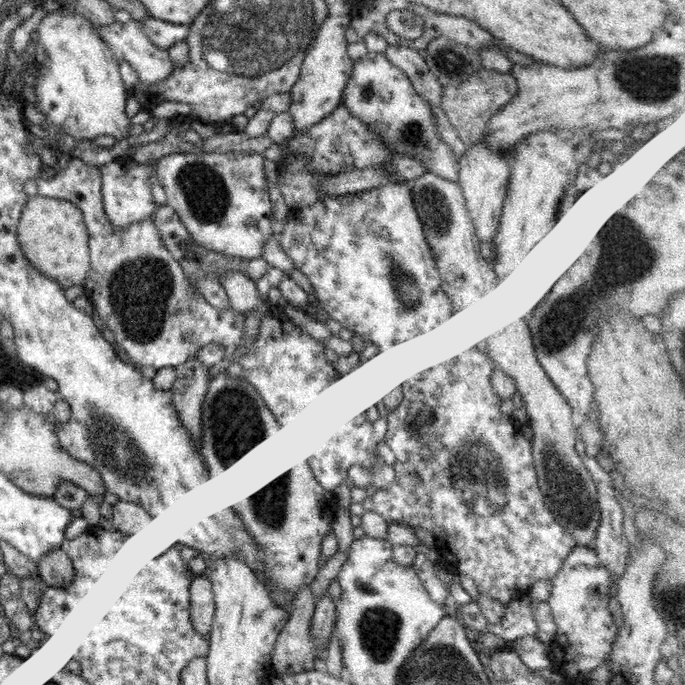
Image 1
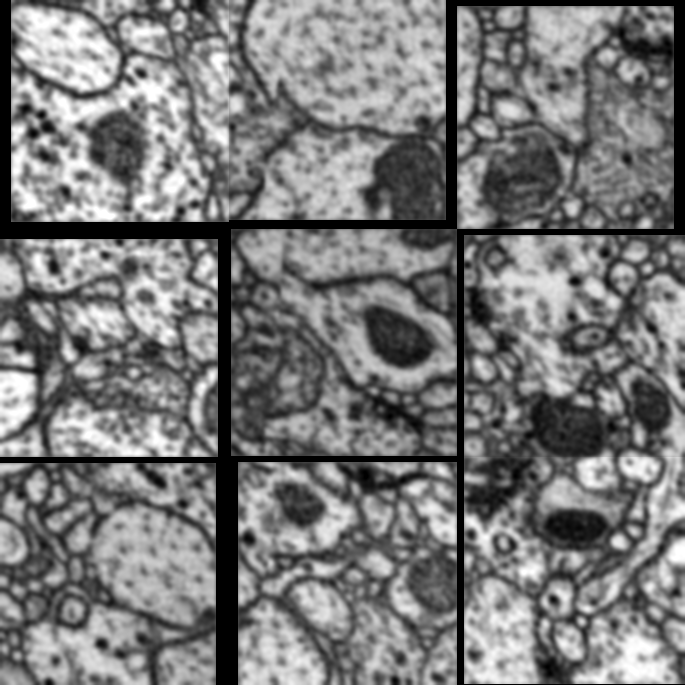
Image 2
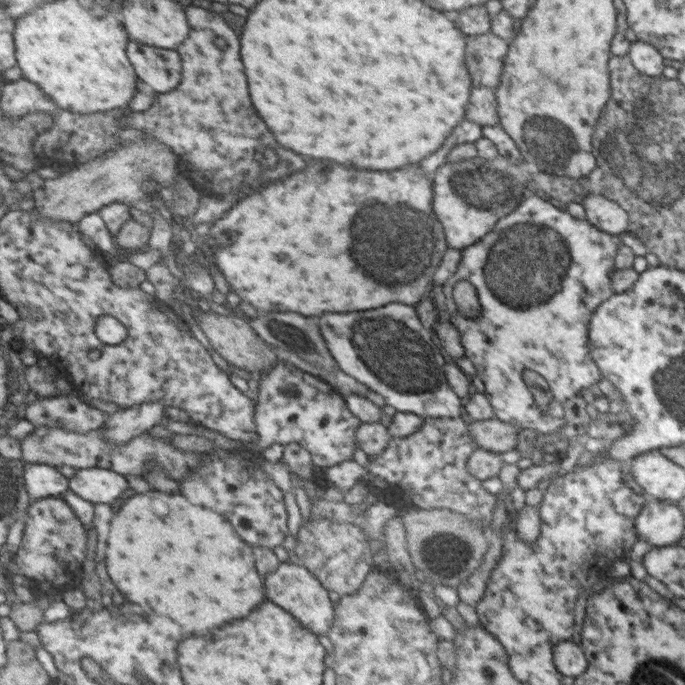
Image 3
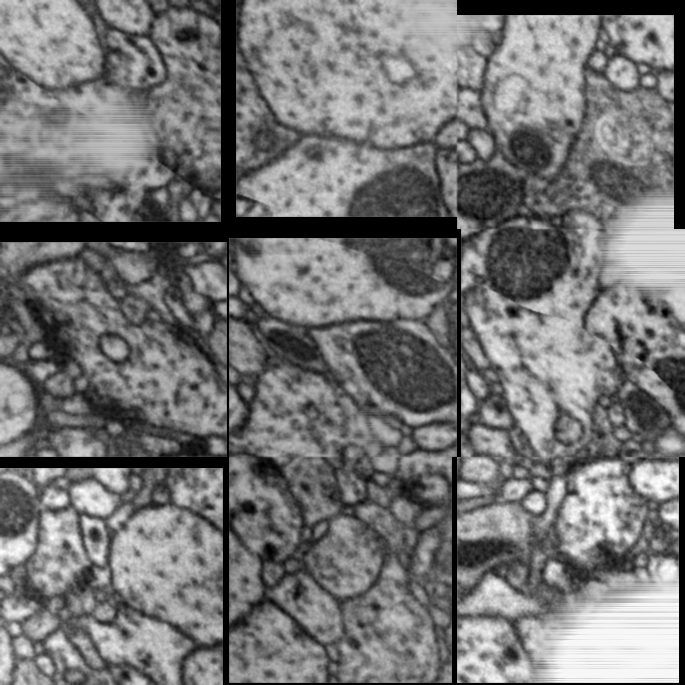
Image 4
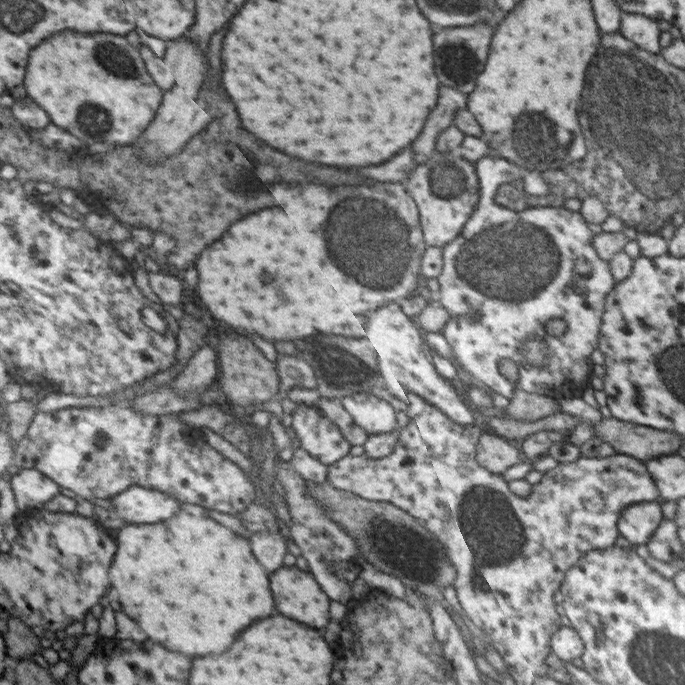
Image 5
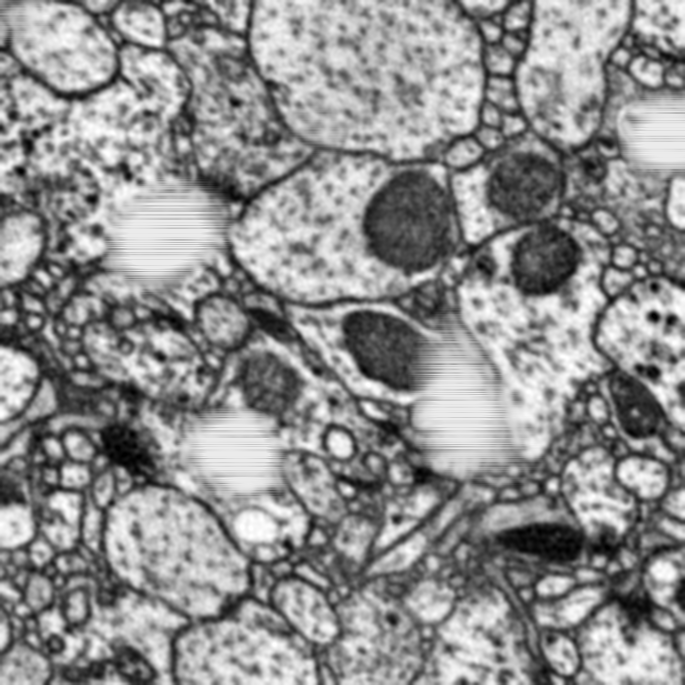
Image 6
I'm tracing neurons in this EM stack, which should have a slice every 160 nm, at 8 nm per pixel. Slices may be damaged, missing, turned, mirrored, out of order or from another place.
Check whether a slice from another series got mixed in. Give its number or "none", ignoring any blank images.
1

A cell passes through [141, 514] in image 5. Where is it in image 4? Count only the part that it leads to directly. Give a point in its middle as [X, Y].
[89, 497]

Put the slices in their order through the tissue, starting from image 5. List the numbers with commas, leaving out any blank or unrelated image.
5, 3, 4, 6, 2

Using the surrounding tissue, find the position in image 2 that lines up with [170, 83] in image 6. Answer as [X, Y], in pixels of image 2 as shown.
[179, 90]

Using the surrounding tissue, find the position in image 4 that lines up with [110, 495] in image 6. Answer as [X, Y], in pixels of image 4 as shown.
[117, 513]

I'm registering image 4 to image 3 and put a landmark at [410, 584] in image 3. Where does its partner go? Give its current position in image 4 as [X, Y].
[417, 588]

